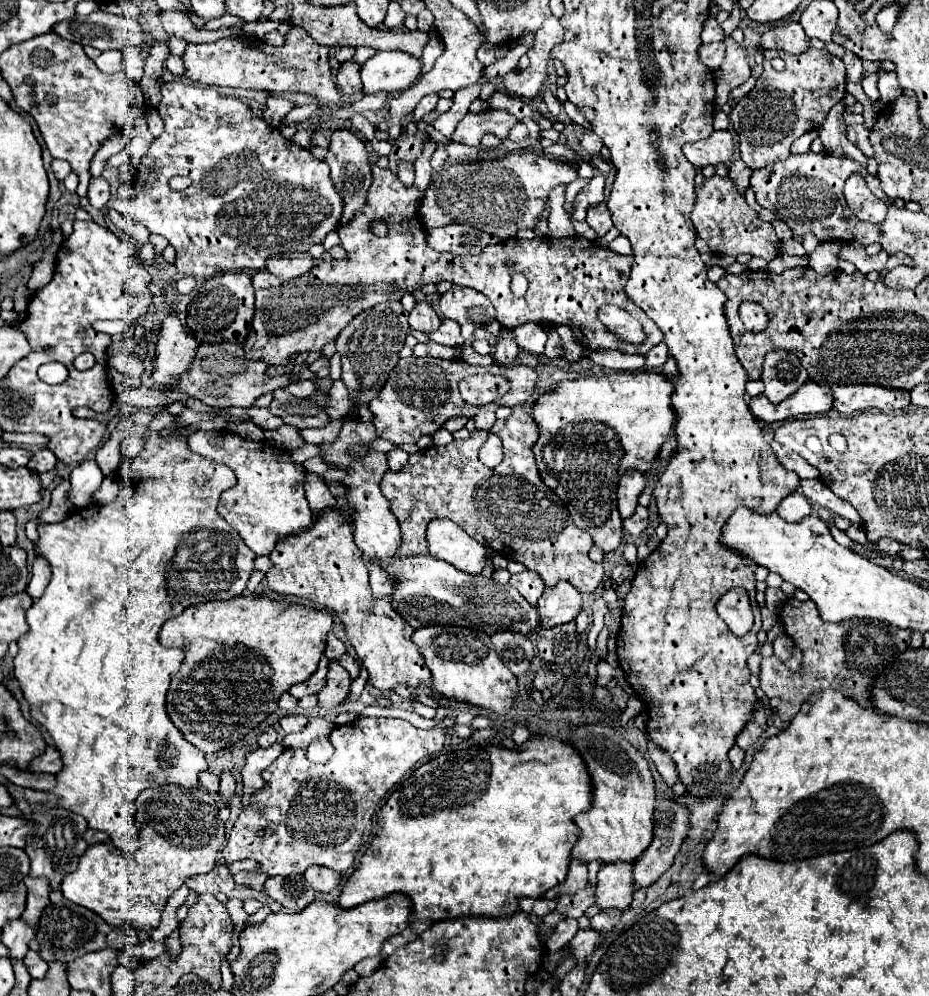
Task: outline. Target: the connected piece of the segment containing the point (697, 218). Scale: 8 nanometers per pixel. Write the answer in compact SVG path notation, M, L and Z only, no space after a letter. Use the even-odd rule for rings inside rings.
M715 174L715 176L703 178L703 184L697 186L697 202L691 212L691 220L697 230L697 236L709 244L713 254L721 254L721 256L751 254L751 256L761 256L767 262L779 254L779 238L771 222L765 222L759 218L757 210L753 210L747 204L745 194L737 190L735 182L729 176L721 178Z

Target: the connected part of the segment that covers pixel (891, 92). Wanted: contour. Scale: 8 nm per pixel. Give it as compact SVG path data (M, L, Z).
M883 68L877 70L877 88L879 88L879 94L881 94L881 102L893 102L901 96L901 88L897 84L897 74L895 72L887 72Z

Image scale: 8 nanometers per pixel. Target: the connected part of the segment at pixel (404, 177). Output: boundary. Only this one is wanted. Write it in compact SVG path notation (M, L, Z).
M399 162L399 180L401 180L403 184L411 186L411 184L413 184L413 176L415 176L415 172L413 172L411 162Z

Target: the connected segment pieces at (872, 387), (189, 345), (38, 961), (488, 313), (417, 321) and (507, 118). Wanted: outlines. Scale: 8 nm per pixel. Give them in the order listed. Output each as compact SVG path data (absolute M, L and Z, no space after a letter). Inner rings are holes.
M847 384L847 386L835 386L833 388L833 408L847 416L853 414L855 410L867 410L867 408L877 408L877 410L905 410L911 404L911 390L905 388L887 388L879 384Z
M169 312L169 316L161 324L157 340L157 356L153 358L151 370L153 380L161 386L169 386L173 378L185 372L189 368L189 362L193 360L193 354L199 344L185 330L187 328L179 322L175 312Z
M29 950L29 952L25 954L25 962L23 962L23 964L27 966L31 978L45 978L45 974L47 974L47 970L49 970L49 966L45 964L45 960L43 960L37 952L33 952L33 950Z
M453 284L439 300L439 310L445 318L457 320L461 324L461 336L465 342L473 342L473 332L485 328L495 320L493 304L477 290Z
M421 302L411 310L409 326L419 330L419 332L431 332L431 330L437 330L441 326L441 318L431 304Z
M485 110L485 112L479 112L479 114L471 114L467 112L463 116L463 120L459 120L451 140L453 142L459 142L459 144L467 144L467 146L479 146L481 144L481 138L483 134L491 132L495 134L497 138L501 138L501 144L497 148L491 148L491 150L481 150L479 156L487 156L489 152L515 152L515 150L525 150L525 148L531 148L539 142L539 126L533 122L533 120L525 120L527 128L529 128L529 136L527 140L523 142L511 142L507 138L507 132L509 128L513 128L513 124L517 124L517 118L511 116L509 112L501 112L501 110Z

